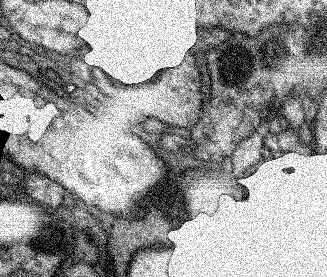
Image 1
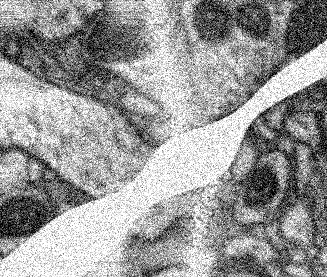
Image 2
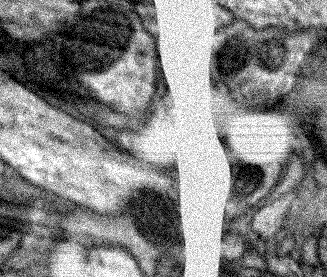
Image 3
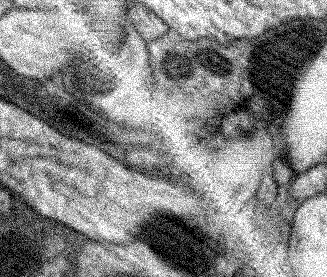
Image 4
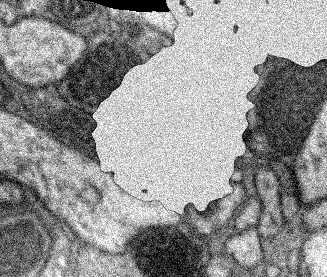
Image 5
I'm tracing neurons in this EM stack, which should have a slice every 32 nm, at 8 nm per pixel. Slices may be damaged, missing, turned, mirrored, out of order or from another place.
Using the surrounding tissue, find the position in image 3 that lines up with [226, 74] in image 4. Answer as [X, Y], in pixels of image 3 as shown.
[276, 70]

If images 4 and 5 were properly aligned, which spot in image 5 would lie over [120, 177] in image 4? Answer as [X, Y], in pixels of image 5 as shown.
[113, 192]

